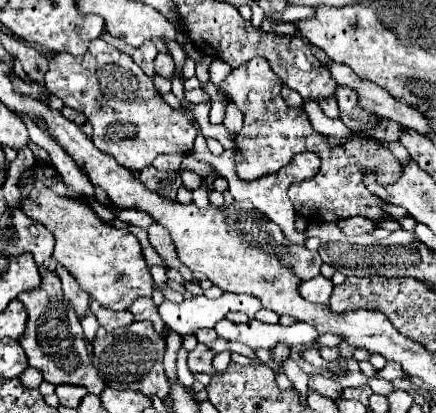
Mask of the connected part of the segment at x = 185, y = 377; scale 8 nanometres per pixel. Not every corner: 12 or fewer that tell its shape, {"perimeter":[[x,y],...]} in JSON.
{"perimeter":[[186,349],[178,351],[178,381],[192,391],[194,375],[186,365]]}

